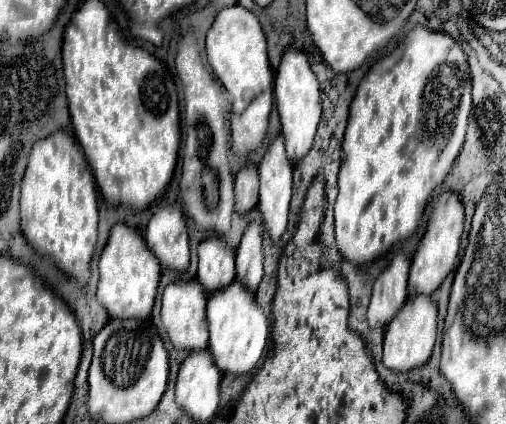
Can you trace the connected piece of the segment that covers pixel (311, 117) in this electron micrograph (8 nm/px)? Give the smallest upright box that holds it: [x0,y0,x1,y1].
[274,48,322,162]

